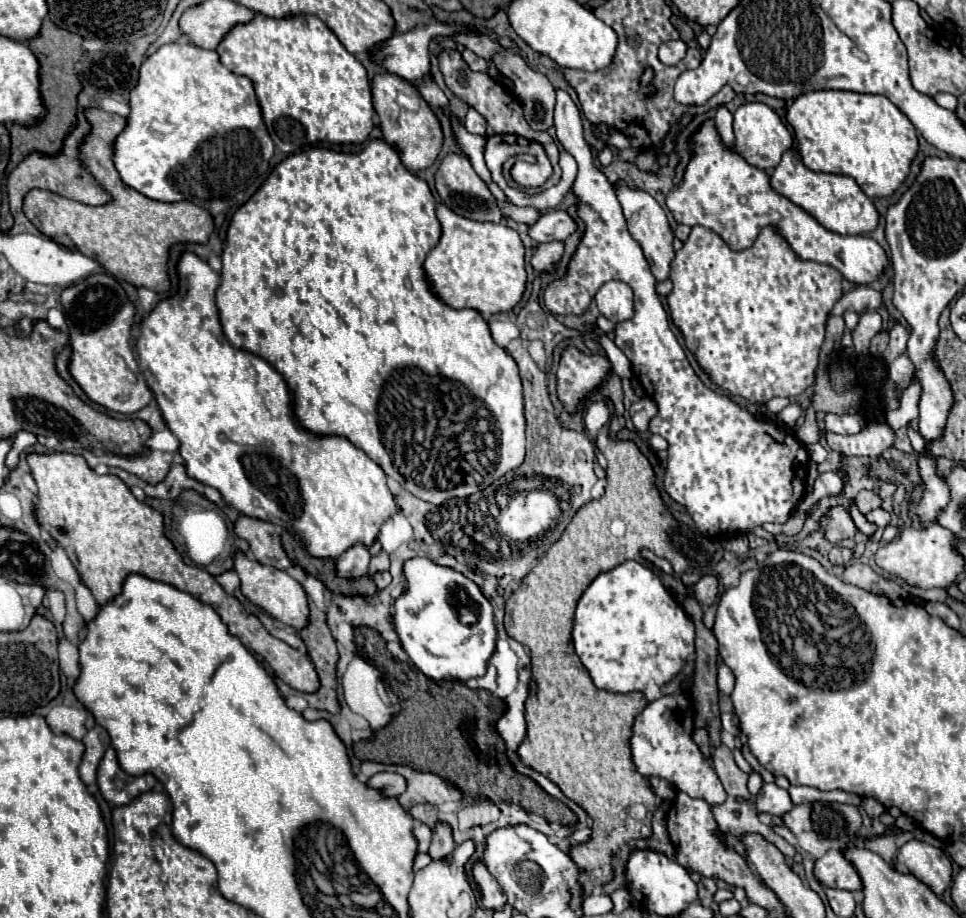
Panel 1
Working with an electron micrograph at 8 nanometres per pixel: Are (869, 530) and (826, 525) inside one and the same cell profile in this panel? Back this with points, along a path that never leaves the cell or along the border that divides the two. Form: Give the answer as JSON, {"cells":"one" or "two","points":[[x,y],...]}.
{"cells":"two","points":[[850,506],[851,516],[853,517],[853,522],[855,523],[856,529],[858,531]]}

